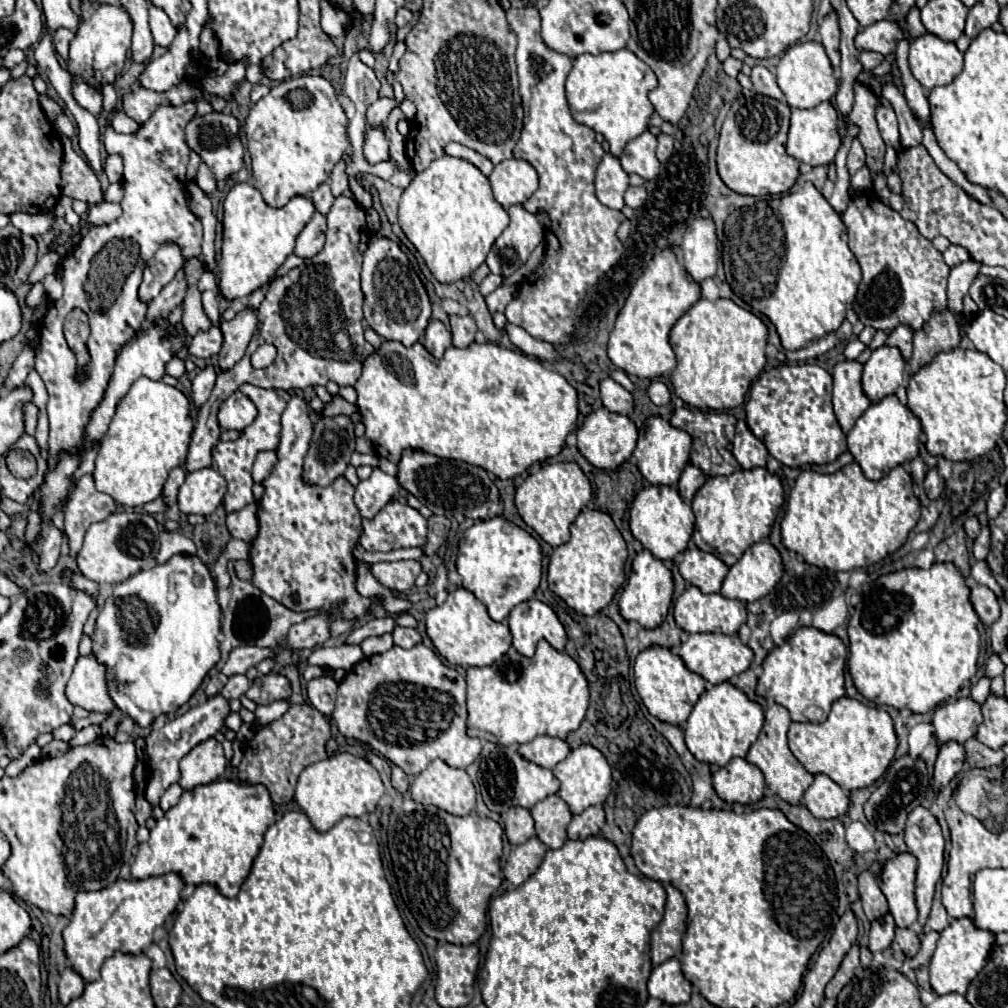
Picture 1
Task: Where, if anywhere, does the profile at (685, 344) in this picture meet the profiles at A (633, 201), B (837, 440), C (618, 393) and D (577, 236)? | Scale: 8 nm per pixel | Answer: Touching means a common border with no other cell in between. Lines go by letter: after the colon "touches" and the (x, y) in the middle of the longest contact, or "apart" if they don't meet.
A: apart
B: touches (751, 384)
C: apart
D: apart

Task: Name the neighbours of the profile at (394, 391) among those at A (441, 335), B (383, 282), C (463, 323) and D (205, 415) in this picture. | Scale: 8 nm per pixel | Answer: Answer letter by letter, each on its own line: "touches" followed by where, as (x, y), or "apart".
A: touches (431, 353)
B: touches (401, 342)
C: touches (463, 347)
D: touches (361, 372)

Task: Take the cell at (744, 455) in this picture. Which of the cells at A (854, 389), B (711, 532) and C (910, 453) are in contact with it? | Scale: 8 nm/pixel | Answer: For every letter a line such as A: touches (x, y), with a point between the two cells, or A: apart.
A: apart
B: touches (752, 469)
C: apart

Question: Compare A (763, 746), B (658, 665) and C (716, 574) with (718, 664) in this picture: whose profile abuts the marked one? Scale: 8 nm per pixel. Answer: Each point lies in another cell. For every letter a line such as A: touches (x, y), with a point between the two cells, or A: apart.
A: apart
B: touches (689, 669)
C: apart

